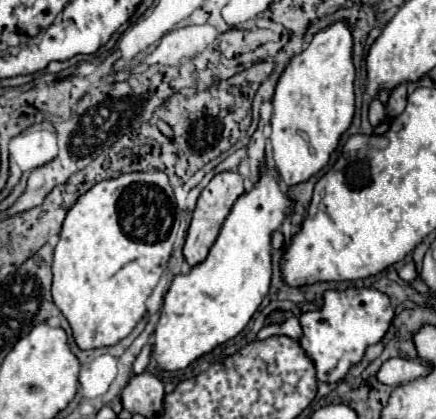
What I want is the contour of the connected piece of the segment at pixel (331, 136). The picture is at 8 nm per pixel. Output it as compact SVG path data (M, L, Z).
M344 21L330 25L320 31L312 43L296 55L282 77L278 79L276 93L272 99L272 153L276 169L286 185L298 185L314 177L322 167L328 165L330 155L338 149L340 137L348 131L355 112L354 93L355 67L352 65L352 35Z

